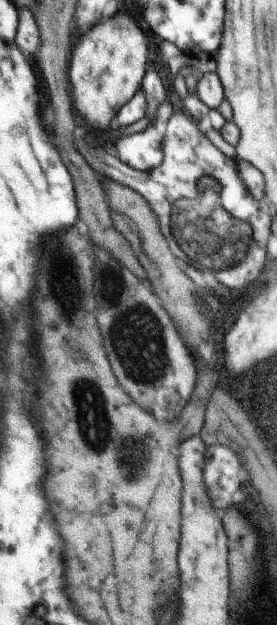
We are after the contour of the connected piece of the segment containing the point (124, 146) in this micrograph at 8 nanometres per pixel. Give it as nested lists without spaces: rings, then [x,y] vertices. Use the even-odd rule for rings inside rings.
[[[154,125],[133,135],[122,135],[115,143],[117,157],[137,171],[151,171],[163,161],[162,136]]]

